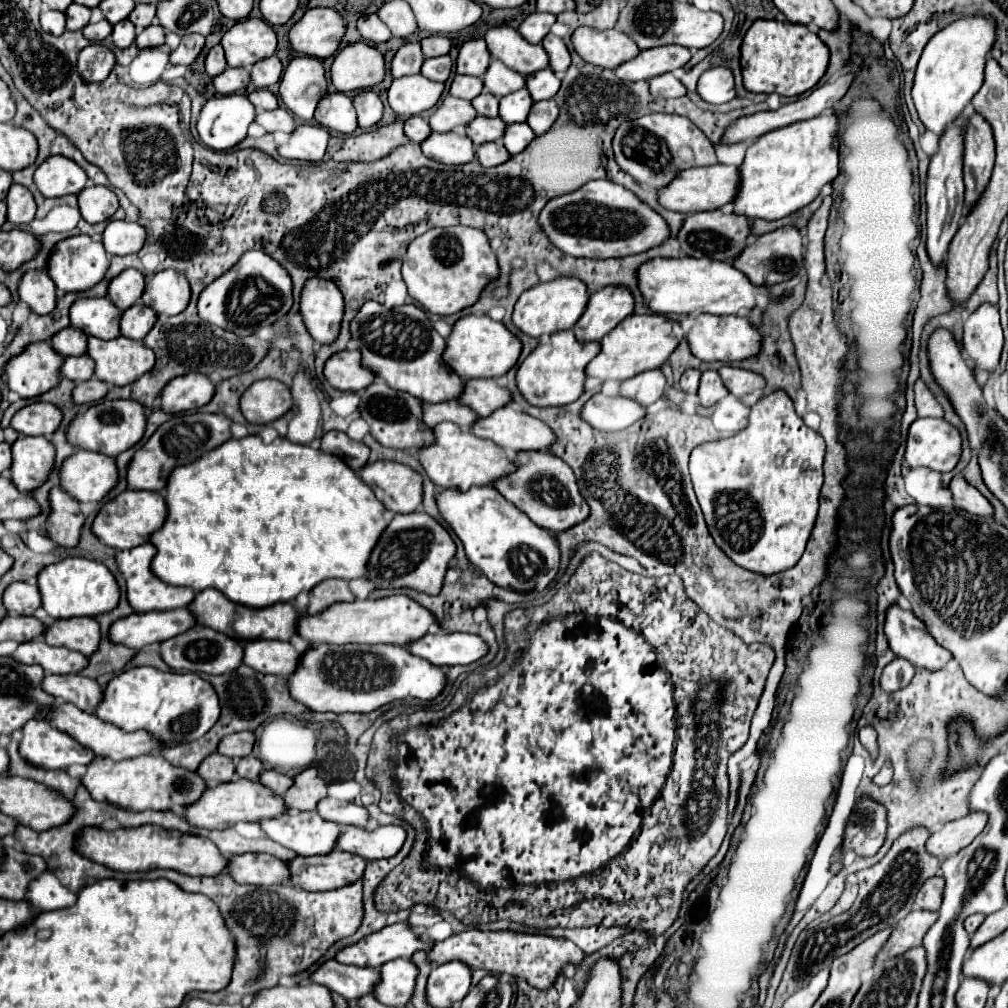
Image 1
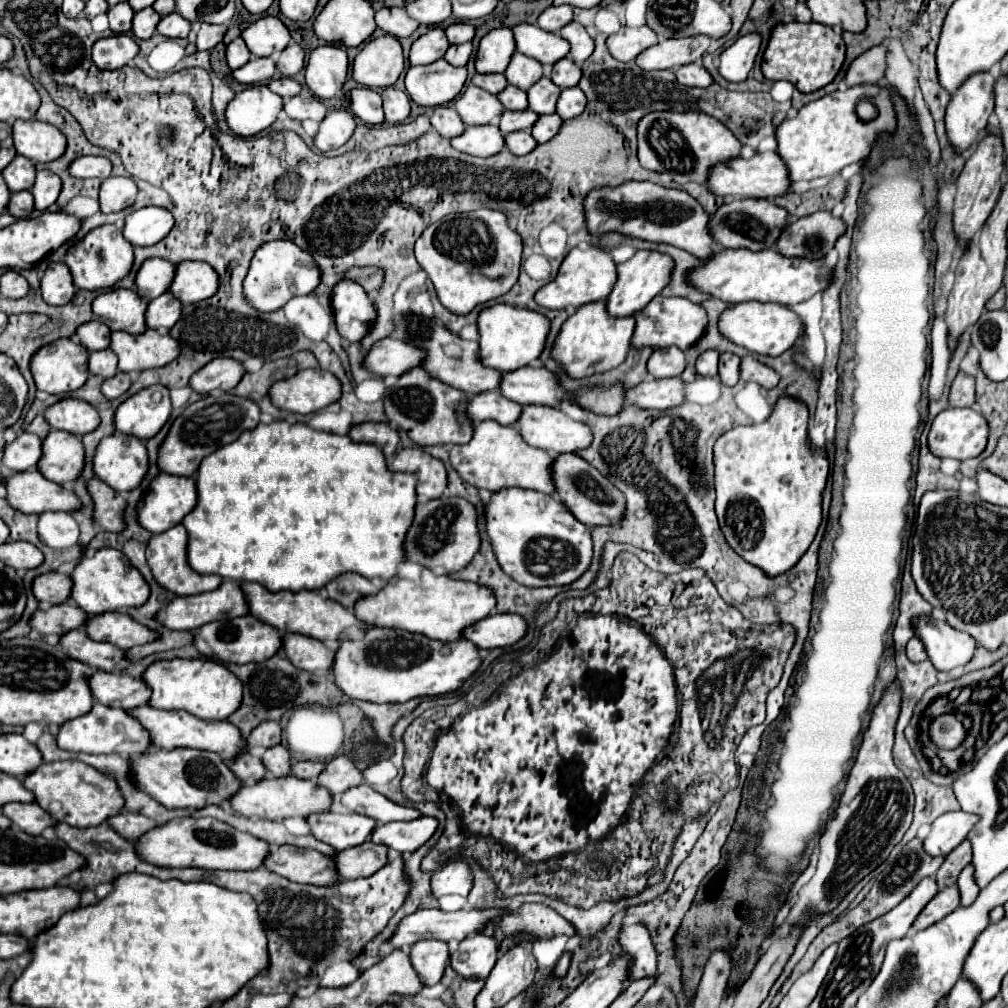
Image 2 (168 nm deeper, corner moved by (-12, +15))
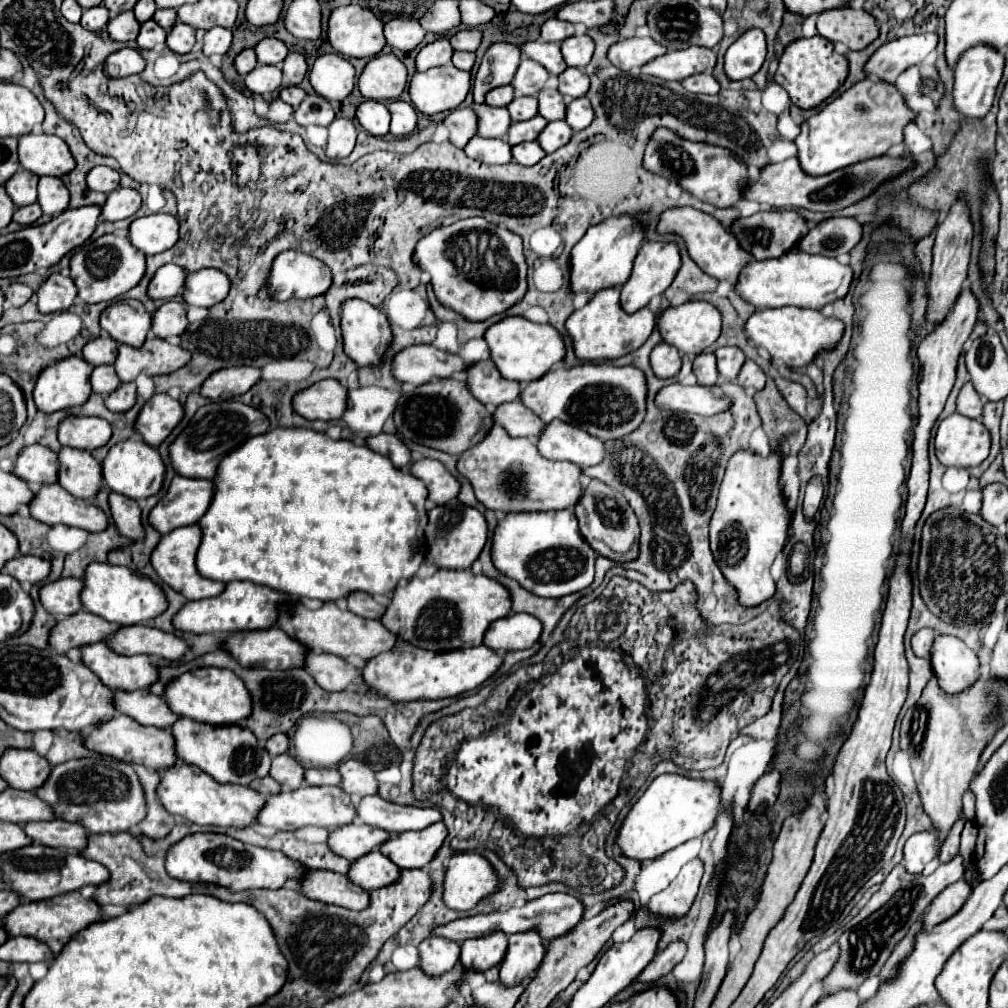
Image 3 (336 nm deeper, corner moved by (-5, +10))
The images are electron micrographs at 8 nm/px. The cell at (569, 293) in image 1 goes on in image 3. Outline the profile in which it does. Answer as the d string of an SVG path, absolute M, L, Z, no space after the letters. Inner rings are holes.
M629 215L621 217L609 217L599 225L593 225L583 239L571 249L571 279L569 289L571 293L591 293L595 295L601 289L609 287L621 287L627 281L627 275L631 273L633 259L637 255L637 247L643 241L641 225L633 223Z

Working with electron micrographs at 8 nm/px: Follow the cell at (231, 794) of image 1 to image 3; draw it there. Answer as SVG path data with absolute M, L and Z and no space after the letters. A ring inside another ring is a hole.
M305 785L305 787L295 789L295 791L281 791L277 795L269 795L265 805L257 813L257 823L254 822L244 829L253 829L253 831L259 833L258 823L261 823L261 825L277 829L275 833L288 831L285 833L291 833L295 837L295 841L325 843L327 845L329 836L327 829L335 829L339 825L347 825L347 823L353 821L353 817L355 817L355 807L353 807L349 795L343 793L339 787L309 787L309 785ZM305 825L315 825L315 827L305 827ZM299 827L303 828L299 829ZM319 827L327 827L327 829Z

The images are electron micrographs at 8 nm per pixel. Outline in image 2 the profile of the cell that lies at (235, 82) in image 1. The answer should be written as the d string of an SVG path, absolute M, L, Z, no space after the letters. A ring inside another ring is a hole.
M252 58L248 64L234 70L232 74L242 84L268 82L276 74L276 60L274 58Z

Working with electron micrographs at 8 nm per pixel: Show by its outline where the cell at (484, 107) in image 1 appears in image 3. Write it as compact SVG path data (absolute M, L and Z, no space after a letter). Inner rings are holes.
M515 97L511 101L511 105L507 105L507 109L509 109L513 121L527 121L537 115L535 97Z

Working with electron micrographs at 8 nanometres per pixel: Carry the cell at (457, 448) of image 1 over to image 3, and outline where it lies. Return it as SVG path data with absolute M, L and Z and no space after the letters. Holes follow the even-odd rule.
M493 425L475 447L457 461L457 471L469 479L475 497L489 509L507 511L547 511L573 507L581 493L581 469L569 461L549 461L535 449L533 439L511 437L503 427Z

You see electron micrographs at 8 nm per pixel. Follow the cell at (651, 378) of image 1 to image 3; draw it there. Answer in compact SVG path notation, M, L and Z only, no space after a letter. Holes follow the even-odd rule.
M659 343L651 351L651 369L659 379L675 377L681 369L681 355L673 345Z

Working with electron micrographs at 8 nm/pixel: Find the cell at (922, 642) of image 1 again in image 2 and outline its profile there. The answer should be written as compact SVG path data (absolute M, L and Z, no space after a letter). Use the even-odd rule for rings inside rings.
M922 616L914 620L914 630L922 638L928 658L940 672L950 672L972 660L976 640L968 632L958 632L944 620Z

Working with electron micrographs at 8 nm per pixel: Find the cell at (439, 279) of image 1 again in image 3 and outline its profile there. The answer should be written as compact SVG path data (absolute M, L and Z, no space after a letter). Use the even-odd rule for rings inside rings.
M469 217L447 227L437 227L415 247L417 265L431 275L439 303L467 321L485 321L517 303L527 291L527 265L521 237L489 223Z

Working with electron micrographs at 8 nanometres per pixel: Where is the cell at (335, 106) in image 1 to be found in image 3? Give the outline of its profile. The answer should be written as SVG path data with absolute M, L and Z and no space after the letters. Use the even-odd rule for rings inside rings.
M363 101L359 107L357 107L357 119L361 123L361 127L371 133L371 135L387 135L389 133L389 121L391 121L391 115L387 111L387 107L379 101Z

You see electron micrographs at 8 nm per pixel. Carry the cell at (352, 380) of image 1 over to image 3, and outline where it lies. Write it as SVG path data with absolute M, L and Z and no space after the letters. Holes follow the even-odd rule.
M411 345L393 357L391 375L401 383L423 385L435 377L449 377L455 371L465 371L467 363L433 345Z

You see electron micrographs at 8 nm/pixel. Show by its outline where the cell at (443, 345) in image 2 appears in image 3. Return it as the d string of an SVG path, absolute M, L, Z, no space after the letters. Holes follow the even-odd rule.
M475 361L467 367L465 375L465 383L471 389L473 397L479 399L485 407L495 407L519 399L519 383L503 379L493 361Z

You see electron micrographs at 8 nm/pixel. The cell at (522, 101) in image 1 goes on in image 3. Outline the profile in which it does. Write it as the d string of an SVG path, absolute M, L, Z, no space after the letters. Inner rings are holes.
M551 75L547 80L543 91L539 91L539 115L543 115L547 121L563 119L565 113L565 99L559 95L557 76Z

